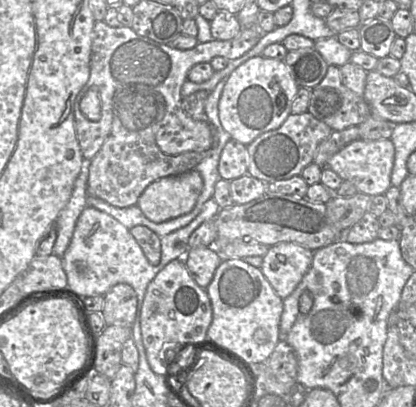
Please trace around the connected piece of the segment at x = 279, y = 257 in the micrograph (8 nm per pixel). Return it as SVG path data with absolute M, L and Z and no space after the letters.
M281 242L263 256L260 270L281 299L288 297L301 282L312 264L313 253L301 245Z

